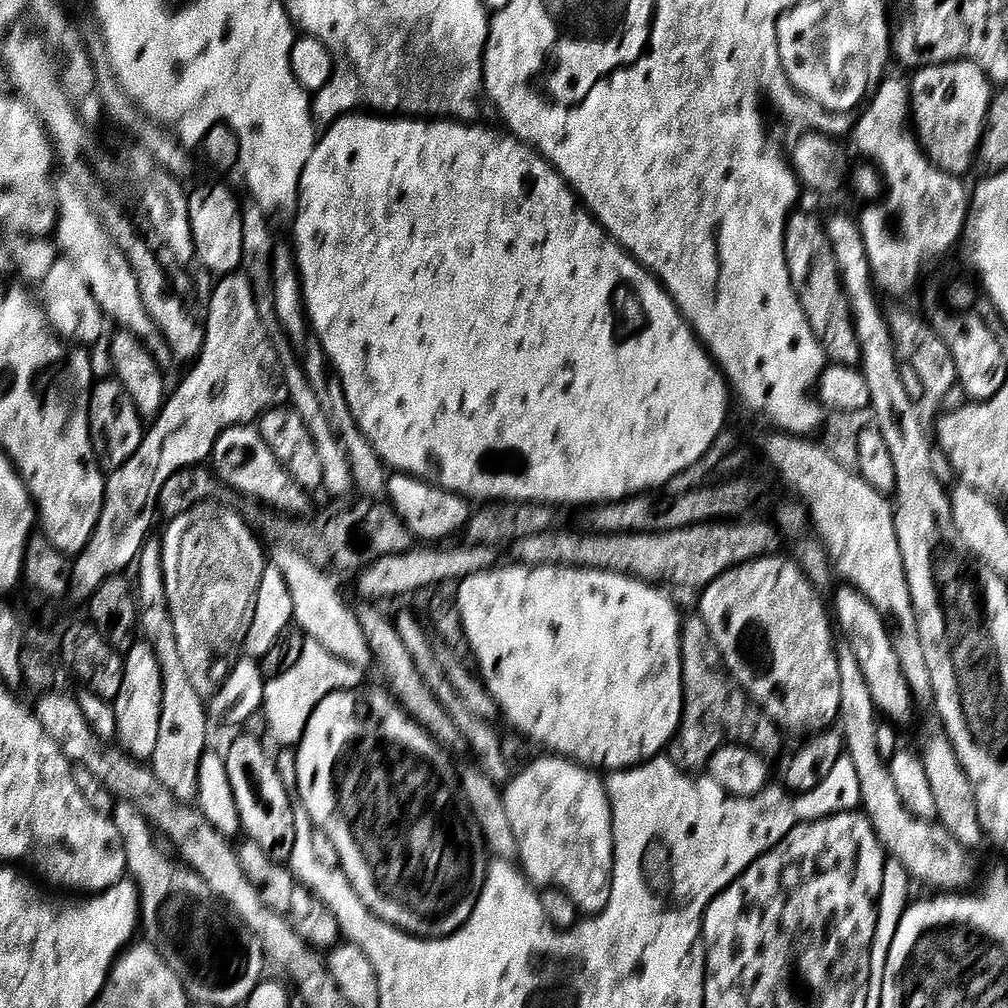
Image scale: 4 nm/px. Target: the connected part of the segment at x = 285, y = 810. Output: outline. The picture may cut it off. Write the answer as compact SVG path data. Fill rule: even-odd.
M240 736L229 746L222 772L226 783L234 790L234 802L240 815L243 835L262 846L262 850L266 850L273 858L291 857L296 841L293 797L288 795L286 786L278 786L276 774L279 771L273 753L264 749L264 744L258 737Z

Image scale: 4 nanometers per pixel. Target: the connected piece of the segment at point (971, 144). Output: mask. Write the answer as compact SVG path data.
M969 60L921 66L915 69L913 76L916 77L910 80L910 112L920 146L937 168L963 177L964 171L977 163L994 85L987 74Z

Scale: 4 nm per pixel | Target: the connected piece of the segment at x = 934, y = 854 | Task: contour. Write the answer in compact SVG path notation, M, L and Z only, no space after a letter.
M846 642L836 645L838 658L838 682L842 682L842 702L840 703L839 727L844 727L844 740L848 743L847 756L854 762L854 771L858 774L860 787L860 803L862 811L874 826L880 845L891 859L898 860L906 866L913 881L929 884L932 890L943 890L948 894L956 894L976 876L976 868L972 865L969 849L963 848L936 820L920 820L909 812L898 794L898 786L894 786L892 769L880 755L876 733L878 709L870 694L870 686L866 686L866 674L862 674L862 666L858 666L858 658L854 658L854 650Z

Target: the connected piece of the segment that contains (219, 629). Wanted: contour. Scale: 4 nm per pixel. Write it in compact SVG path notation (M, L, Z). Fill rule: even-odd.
M205 502L180 516L171 517L167 521L168 529L162 535L166 602L174 622L174 638L178 638L178 655L182 658L182 666L186 666L186 674L190 674L190 682L194 682L194 690L205 698L215 696L237 660L241 659L248 633L247 623L266 567L266 552L260 549L247 522L238 513L216 503Z

